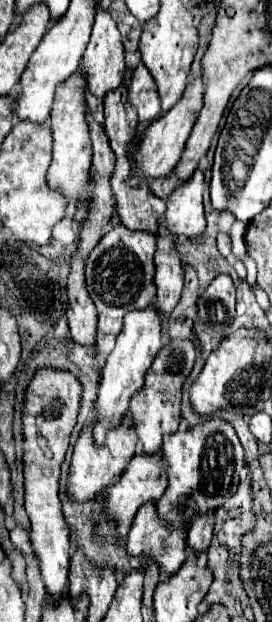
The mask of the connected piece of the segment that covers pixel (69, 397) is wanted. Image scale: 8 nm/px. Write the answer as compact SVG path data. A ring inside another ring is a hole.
M50 367L38 369L26 389L24 403L24 483L26 483L26 513L32 523L30 543L40 561L40 575L48 597L58 603L68 589L70 569L70 531L62 517L62 503L58 499L58 477L64 461L70 433L76 425L80 407L80 383L68 371Z

